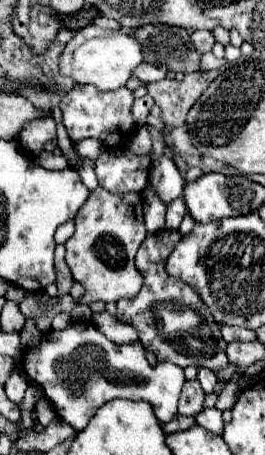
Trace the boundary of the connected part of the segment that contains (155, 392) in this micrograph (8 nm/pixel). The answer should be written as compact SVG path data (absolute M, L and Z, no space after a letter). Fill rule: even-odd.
M70 322L66 328L52 330L48 336L40 338L36 348L24 348L22 370L30 378L30 382L40 386L42 392L50 398L58 418L68 422L76 432L84 430L90 418L96 414L96 410L114 398L144 400L152 404L152 410L158 422L170 422L178 414L178 398L180 398L182 384L186 380L182 368L172 362L160 362L156 368L152 368L146 362L146 350L142 342L136 340L130 344L116 344L108 340L92 322Z

